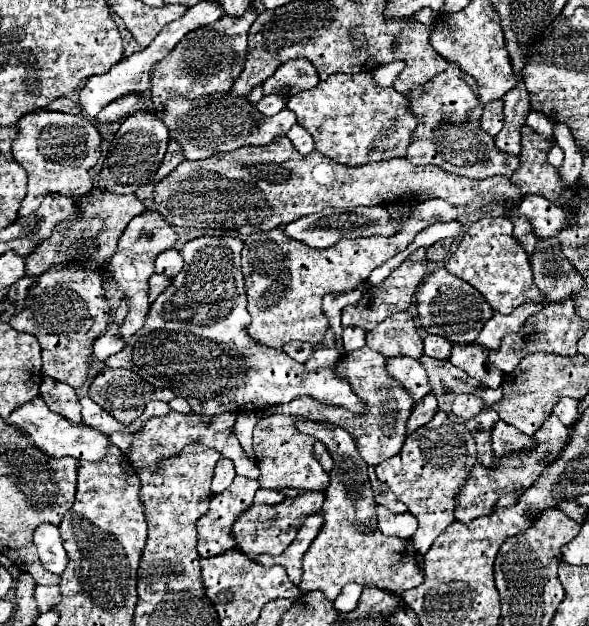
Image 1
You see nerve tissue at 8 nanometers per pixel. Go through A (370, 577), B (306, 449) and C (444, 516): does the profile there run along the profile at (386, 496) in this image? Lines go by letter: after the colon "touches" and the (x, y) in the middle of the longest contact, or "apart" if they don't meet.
A: touches (370, 485)
B: apart
C: touches (390, 489)

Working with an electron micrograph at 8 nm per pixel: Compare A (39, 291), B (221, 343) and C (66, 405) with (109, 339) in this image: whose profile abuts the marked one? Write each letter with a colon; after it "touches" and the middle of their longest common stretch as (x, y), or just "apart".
A: touches (99, 337)
B: touches (117, 351)
C: apart

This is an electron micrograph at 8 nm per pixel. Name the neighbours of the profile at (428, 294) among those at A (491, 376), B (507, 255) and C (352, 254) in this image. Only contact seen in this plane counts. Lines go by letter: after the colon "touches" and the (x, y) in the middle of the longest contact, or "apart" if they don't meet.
A: touches (463, 343)
B: touches (470, 285)
C: apart

